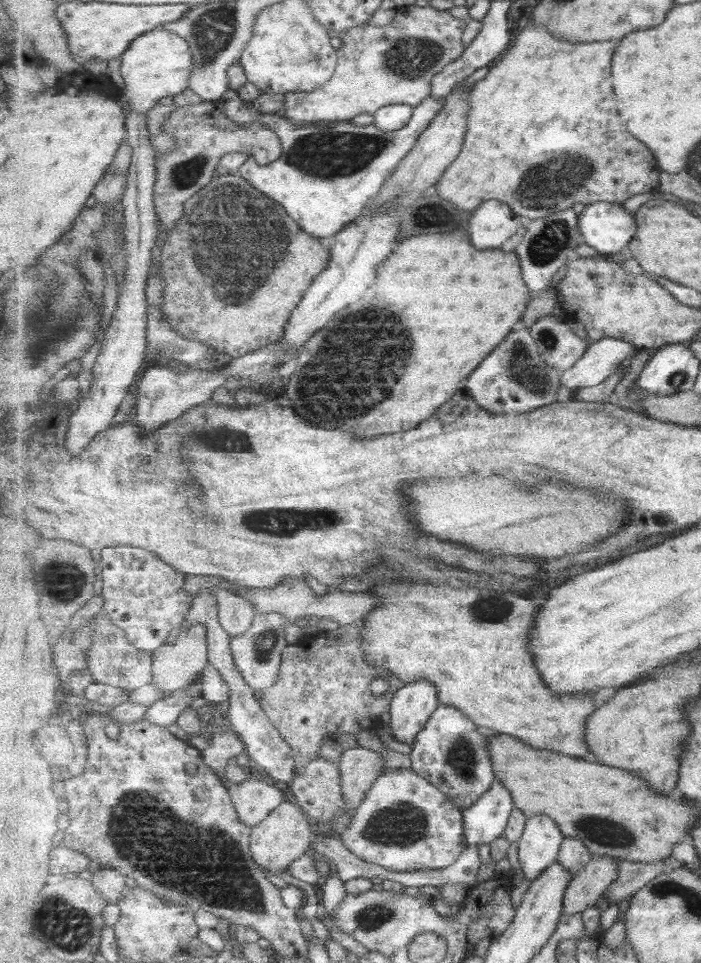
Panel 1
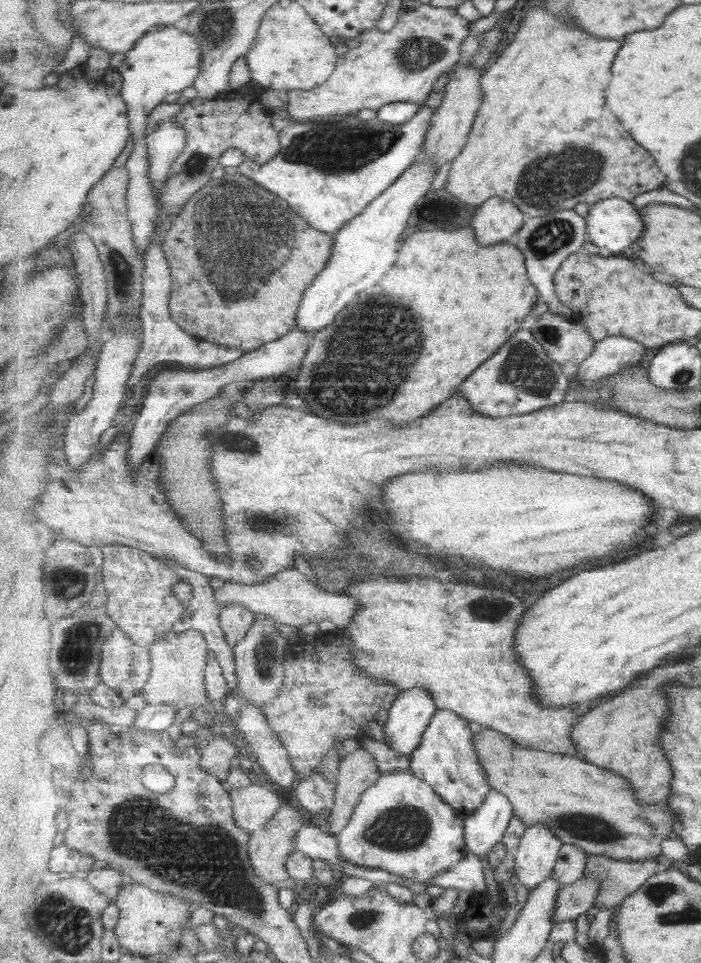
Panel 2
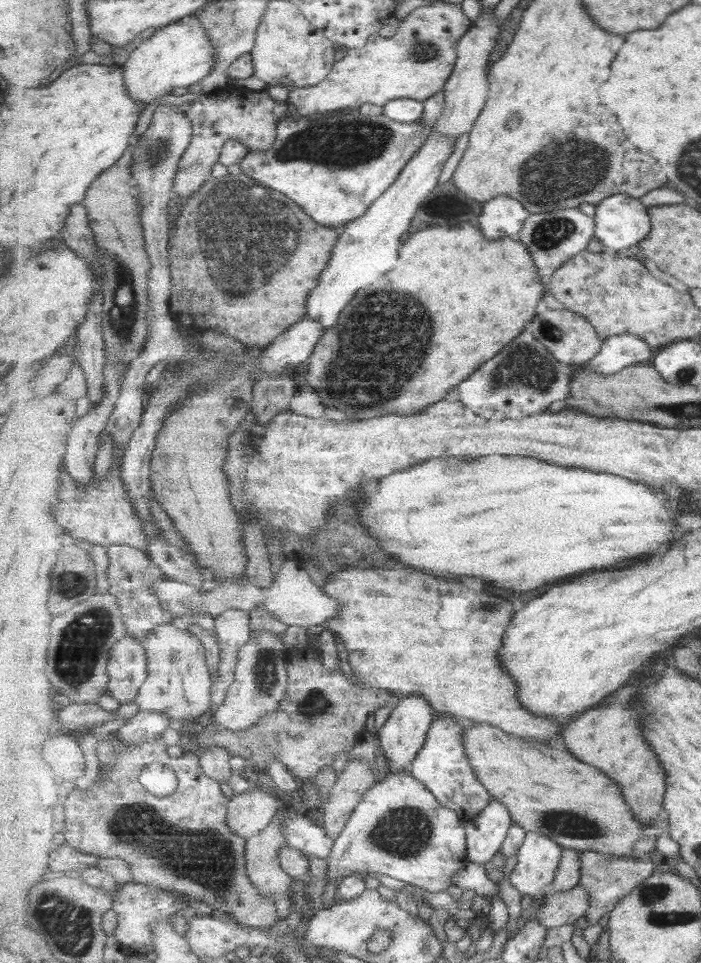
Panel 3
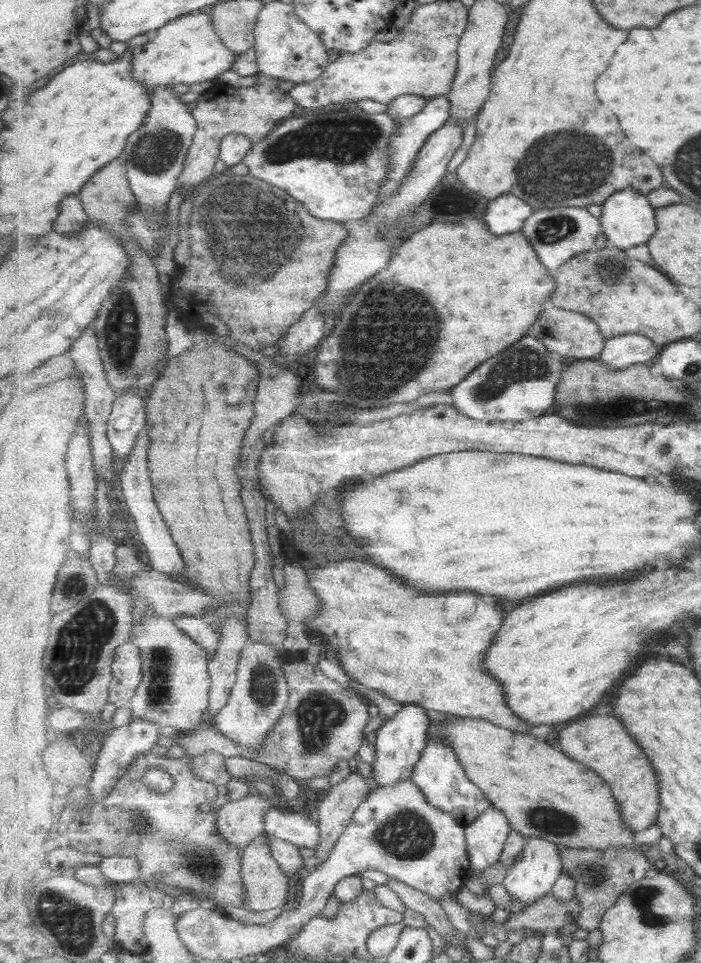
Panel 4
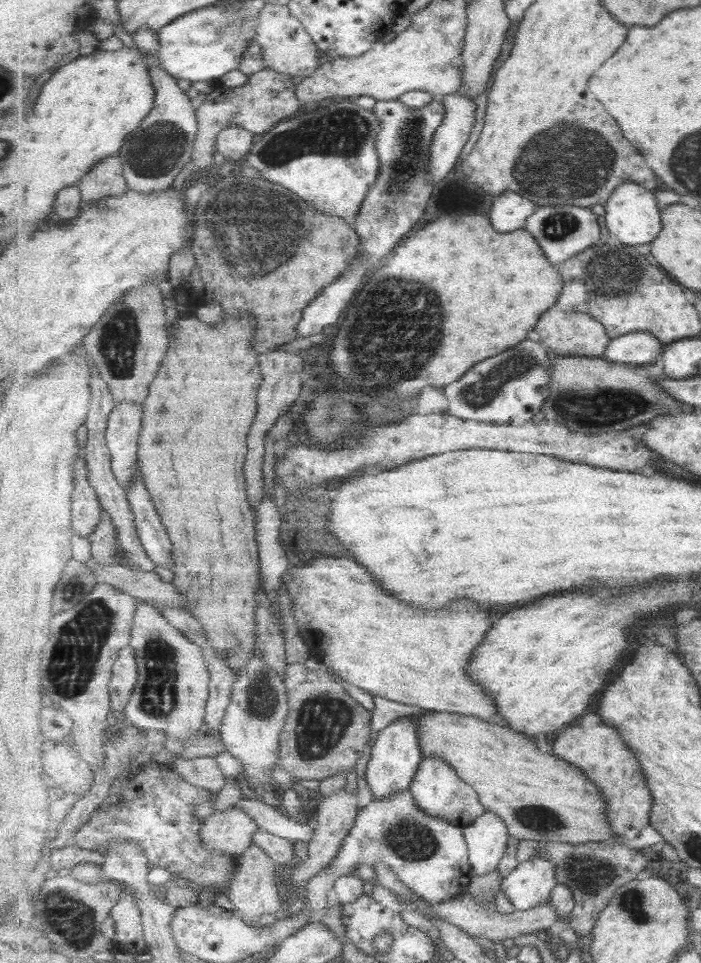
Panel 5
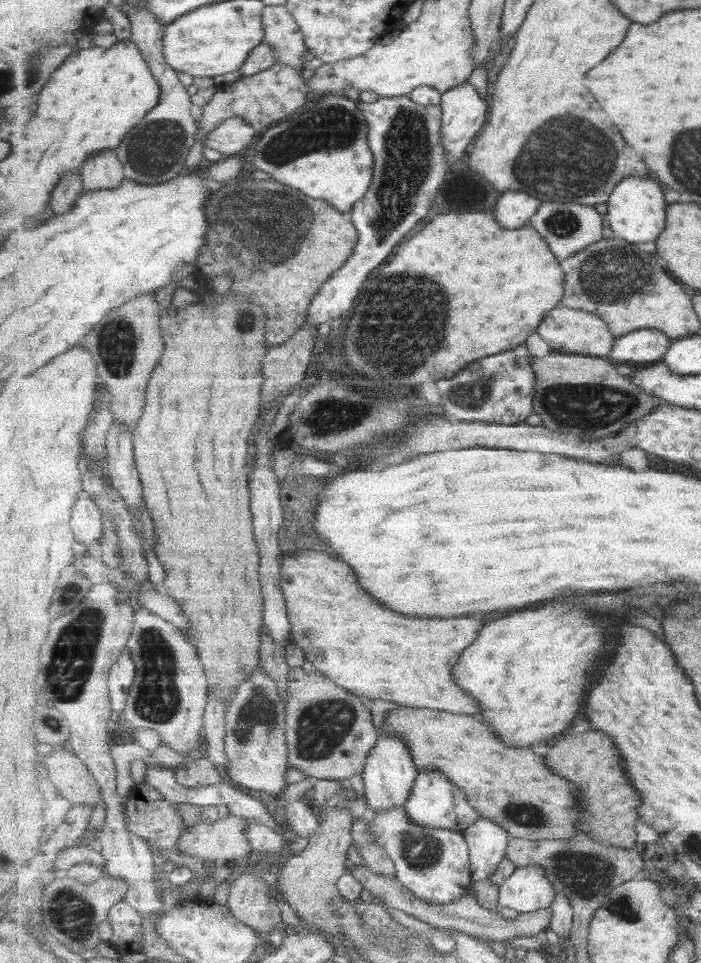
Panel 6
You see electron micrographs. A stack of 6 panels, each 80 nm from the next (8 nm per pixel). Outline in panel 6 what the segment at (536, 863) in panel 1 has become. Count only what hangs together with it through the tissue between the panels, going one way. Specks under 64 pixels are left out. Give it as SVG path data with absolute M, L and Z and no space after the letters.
M538 864L517 867L500 886L498 904L517 912L535 912L550 908L558 892Z

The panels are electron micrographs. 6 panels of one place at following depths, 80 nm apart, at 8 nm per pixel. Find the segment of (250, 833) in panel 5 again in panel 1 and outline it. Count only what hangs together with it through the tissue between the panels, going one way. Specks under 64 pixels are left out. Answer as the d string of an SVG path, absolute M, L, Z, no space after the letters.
M253 775L243 784L231 785L228 789L240 819L252 830L283 804L285 796L277 784Z

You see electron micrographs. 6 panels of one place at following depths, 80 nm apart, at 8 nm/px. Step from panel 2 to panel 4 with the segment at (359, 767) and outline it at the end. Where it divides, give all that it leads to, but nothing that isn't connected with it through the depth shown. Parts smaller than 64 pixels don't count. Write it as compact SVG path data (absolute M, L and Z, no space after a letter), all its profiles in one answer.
M353 770L341 784L330 787L327 794L319 800L316 819L321 830L321 840L315 850L318 863L329 858L369 793L367 780Z

